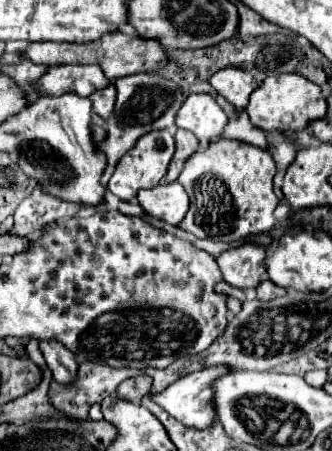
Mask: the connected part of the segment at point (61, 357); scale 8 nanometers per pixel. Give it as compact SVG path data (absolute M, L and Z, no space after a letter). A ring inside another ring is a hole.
M44 341L40 343L40 351L46 359L48 369L52 371L54 381L62 383L62 385L72 385L76 383L76 375L78 375L78 363L74 359L74 355L56 341Z

